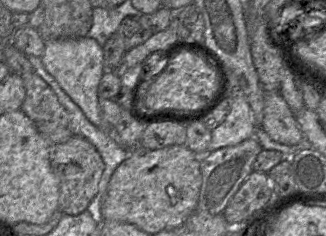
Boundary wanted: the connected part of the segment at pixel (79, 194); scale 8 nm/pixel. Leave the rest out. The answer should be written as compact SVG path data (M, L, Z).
M73 135L64 143L52 145L50 162L60 183L59 211L63 214L79 215L88 209L94 209L99 182L105 169L95 146L84 137Z

